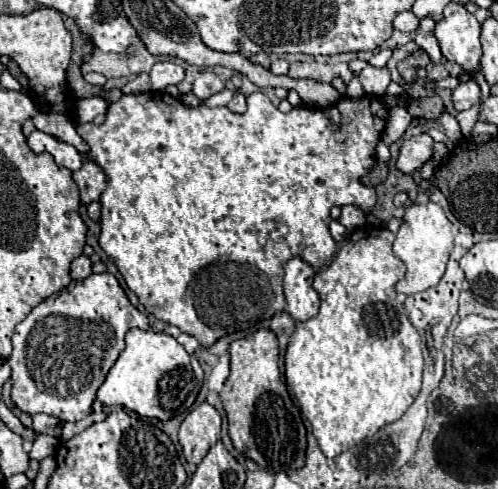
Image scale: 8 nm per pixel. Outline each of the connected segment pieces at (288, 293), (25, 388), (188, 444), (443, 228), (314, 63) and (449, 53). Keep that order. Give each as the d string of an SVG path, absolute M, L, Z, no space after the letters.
M291 258L285 264L285 298L287 298L287 312L295 320L313 318L319 310L319 294L313 290L315 268L307 264L303 258Z
M109 272L91 274L81 282L71 282L61 292L49 296L39 306L35 306L29 316L17 324L13 334L13 354L9 356L9 366L13 370L13 392L11 398L15 406L27 414L53 414L61 422L77 422L83 420L91 412L91 404L95 400L95 392L103 384L109 368L117 360L119 352L125 348L125 332L129 328L149 328L149 320L127 300L123 288L117 278Z
M209 402L193 408L181 424L179 442L183 446L183 454L187 462L199 464L203 456L209 452L211 444L219 440L221 434L221 416Z
M435 202L411 204L405 210L401 228L399 228L395 244L393 244L395 256L399 260L403 260L403 264L407 266L407 274L403 280L399 280L395 284L395 290L403 292L403 294L417 294L417 292L423 292L423 290L439 284L451 250L453 250L453 224L447 220L443 208L437 206Z
M355 53L336 54L326 58L327 60L315 58L315 60L309 60L309 62L295 62L295 64L291 64L287 76L295 78L295 80L311 78L311 80L323 82L323 84L331 84L334 78L339 76L345 85L348 85L352 79L352 72L348 63L355 59Z
M451 2L443 10L443 18L433 30L445 60L453 60L463 66L463 70L473 70L481 58L481 24L465 6Z

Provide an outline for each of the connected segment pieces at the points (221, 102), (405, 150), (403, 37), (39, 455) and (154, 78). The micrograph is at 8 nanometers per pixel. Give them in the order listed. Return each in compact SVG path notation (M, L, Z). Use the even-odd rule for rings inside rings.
M225 88L223 92L213 94L209 100L205 100L205 104L207 104L207 106L225 106L233 96L235 96L235 92L229 90L229 88Z
M417 134L407 138L401 144L401 152L397 156L397 170L403 174L413 174L419 170L433 154L433 138L429 134Z
M395 30L393 36L391 36L381 48L391 48L391 50L395 50L395 48L399 48L399 46L403 46L403 44L407 44L407 42L411 42L411 40L415 40L415 34L413 34L413 32Z
M35 434L35 440L33 440L33 448L29 452L29 458L35 458L35 460L43 460L45 456L53 456L55 450L59 446L59 440L49 436L49 434Z
M157 62L151 68L151 90L163 92L169 84L179 84L183 80L183 68L175 62Z

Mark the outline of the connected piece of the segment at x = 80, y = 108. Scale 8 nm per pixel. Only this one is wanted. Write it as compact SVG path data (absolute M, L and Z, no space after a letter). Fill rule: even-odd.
M87 98L87 100L79 100L77 108L75 108L75 120L83 120L83 122L91 122L97 114L107 112L107 102L101 98Z

